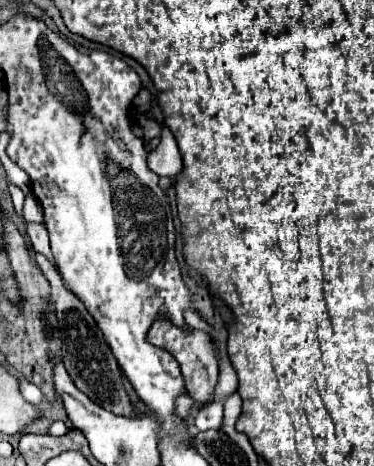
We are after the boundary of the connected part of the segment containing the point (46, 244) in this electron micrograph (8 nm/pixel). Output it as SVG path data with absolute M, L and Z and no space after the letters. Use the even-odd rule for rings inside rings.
M23 222L25 230L30 238L32 248L35 252L43 252L51 264L55 264L51 256L50 241L47 228L39 222Z

